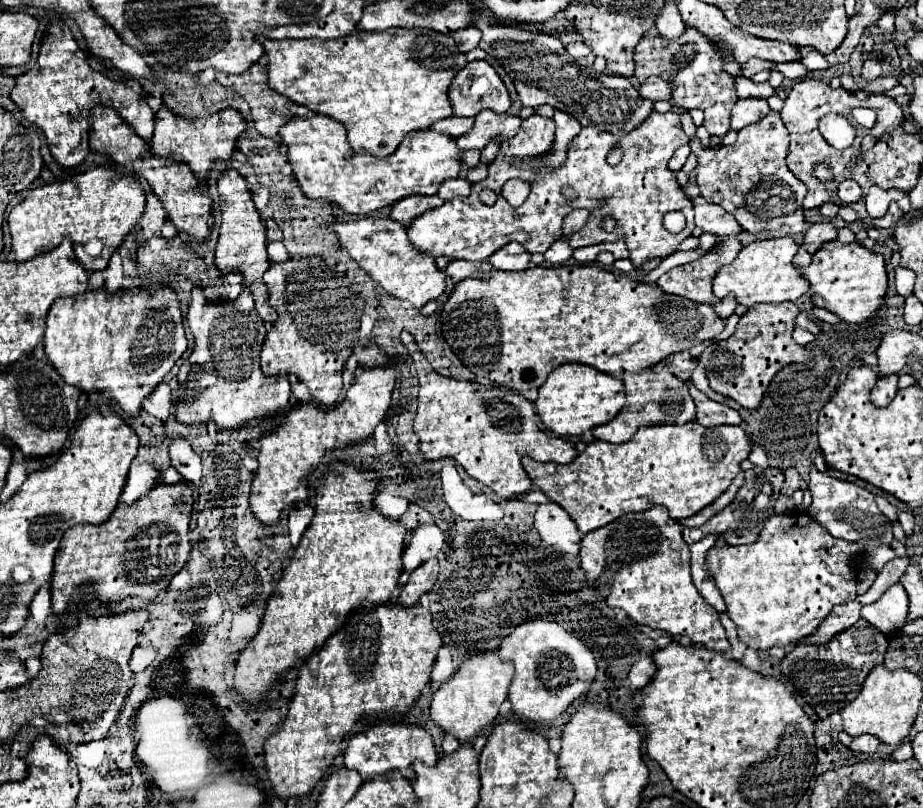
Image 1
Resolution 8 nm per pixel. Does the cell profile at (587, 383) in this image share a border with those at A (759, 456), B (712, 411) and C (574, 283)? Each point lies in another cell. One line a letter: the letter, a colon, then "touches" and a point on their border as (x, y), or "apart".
A: apart
B: apart
C: touches (583, 364)

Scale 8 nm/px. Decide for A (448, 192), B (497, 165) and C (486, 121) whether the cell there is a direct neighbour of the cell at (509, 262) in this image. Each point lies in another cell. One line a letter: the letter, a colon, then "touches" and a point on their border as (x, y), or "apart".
A: apart
B: touches (506, 244)
C: apart

